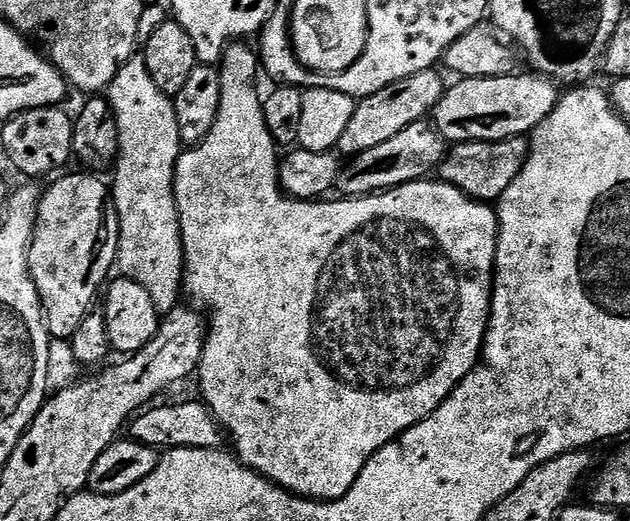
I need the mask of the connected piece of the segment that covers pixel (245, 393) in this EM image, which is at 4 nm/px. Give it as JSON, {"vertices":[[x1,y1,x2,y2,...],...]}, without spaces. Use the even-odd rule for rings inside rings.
{"vertices":[[233,41,224,49,224,57,218,66,222,77,222,101,218,105,218,117,214,121,214,129,210,129,208,136,202,142,189,146,176,162,176,204,180,213,180,232,184,241,184,291,192,294,194,298,201,299,203,306,210,312,210,326,208,328,208,340,204,343,204,352,200,362,198,380,200,379,200,391,203,402,208,404,212,416,216,418,221,428,226,432,227,438,232,439,234,454,241,463,245,463,252,471,276,483,279,487,285,487,296,495,303,495,305,499,319,499,327,501,330,499,341,499,346,492,358,481,366,461,378,453,387,443,393,443,401,435,405,435,410,428,418,425,430,413,437,411,454,393,454,389,468,376,480,361,480,352,484,350,484,338,488,332,488,322,492,312,492,281,496,274,496,242,500,232,500,221,497,212,489,204,481,203,479,199,471,199,466,193,462,193,454,185,437,181,435,178,420,179,417,183,403,183,401,187,395,187,389,191,382,191,379,195,358,195,355,197,336,197,333,203,328,201,309,201,306,199,293,199,291,195,285,195,283,187,280,186,280,172,278,170,278,144,272,140,270,129,266,125,264,116,264,101,262,91,256,88,256,67,258,71,258,55,255,50,247,47,247,42]]}

